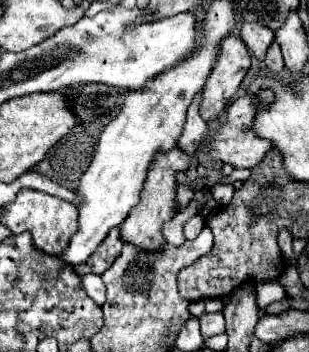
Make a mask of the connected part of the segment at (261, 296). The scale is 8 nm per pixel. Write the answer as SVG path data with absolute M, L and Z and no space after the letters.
M275 280L257 284L257 304L259 304L259 308L265 308L271 302L283 300L283 298L285 298L285 290Z

